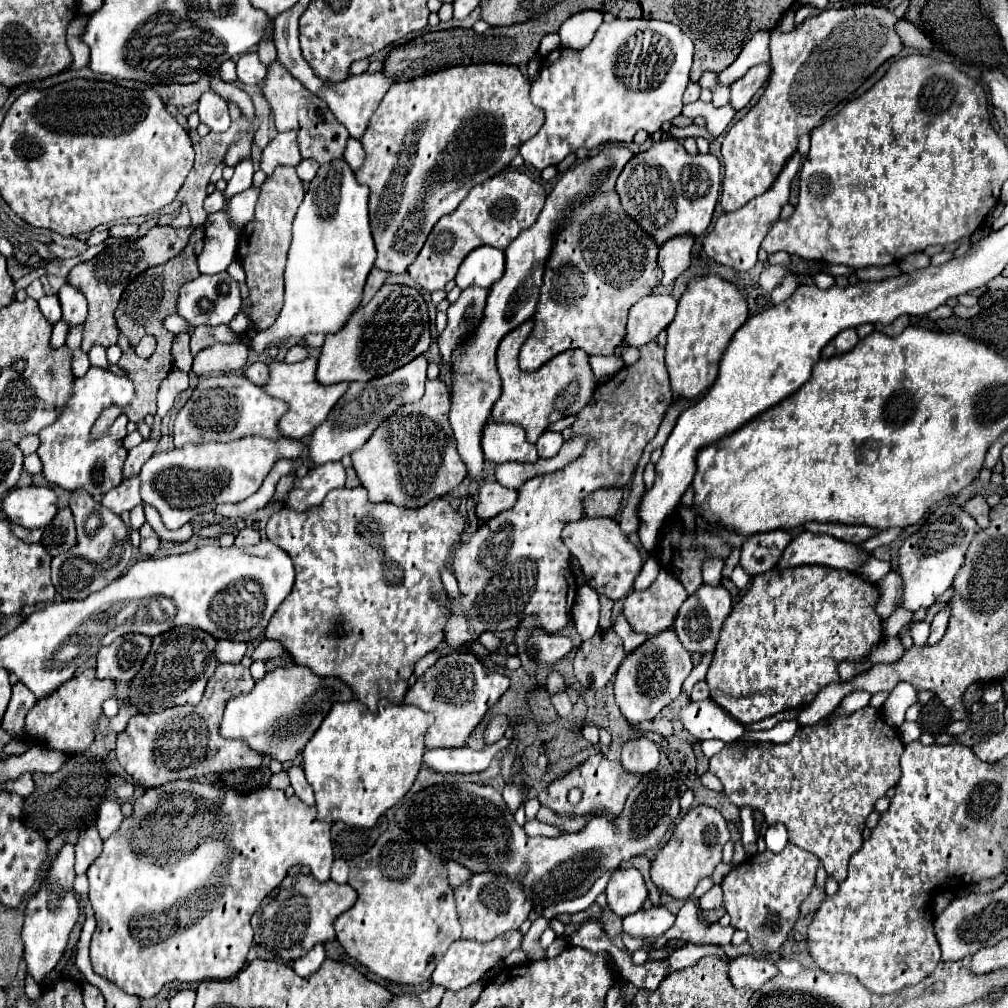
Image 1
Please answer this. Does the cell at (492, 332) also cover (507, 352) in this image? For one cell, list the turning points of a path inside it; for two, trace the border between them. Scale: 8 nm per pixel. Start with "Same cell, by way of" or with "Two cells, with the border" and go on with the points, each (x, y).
Two cells, with the border (491, 418), (492, 407), (500, 398), (502, 392), (501, 377), (497, 368), (498, 347), (502, 339), (510, 331), (519, 327), (522, 323), (531, 320)

